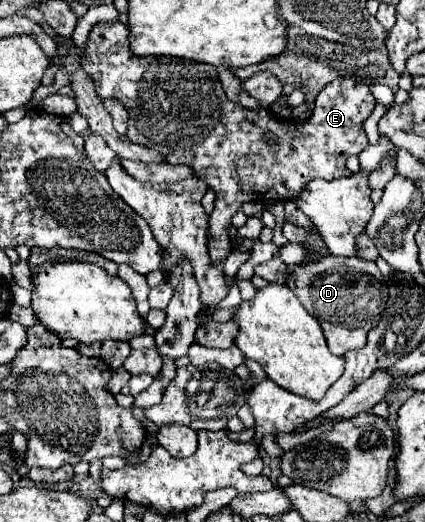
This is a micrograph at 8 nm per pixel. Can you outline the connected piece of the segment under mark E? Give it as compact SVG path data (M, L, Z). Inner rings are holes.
M120 21L96 23L88 35L88 51L82 59L84 71L92 77L100 97L118 99L126 107L130 115L126 137L130 141L146 145L150 149L158 149L168 163L190 165L198 173L198 179L206 181L206 185L216 191L216 207L210 213L208 223L210 263L222 263L232 253L228 227L230 219L242 203L254 201L268 205L274 201L290 201L302 191L302 185L306 185L306 181L312 181L316 177L328 181L346 177L346 173L350 173L346 169L346 159L350 155L360 155L368 147L364 121L374 109L374 95L368 89L370 79L356 83L356 77L342 77L328 83L316 97L314 115L304 123L292 125L292 119L274 117L268 109L246 109L238 103L232 103L224 95L216 69L212 65L202 65L178 57L138 57L128 51L128 37L130 31ZM268 133L278 139L278 151L272 151L272 147L264 141L264 135Z

